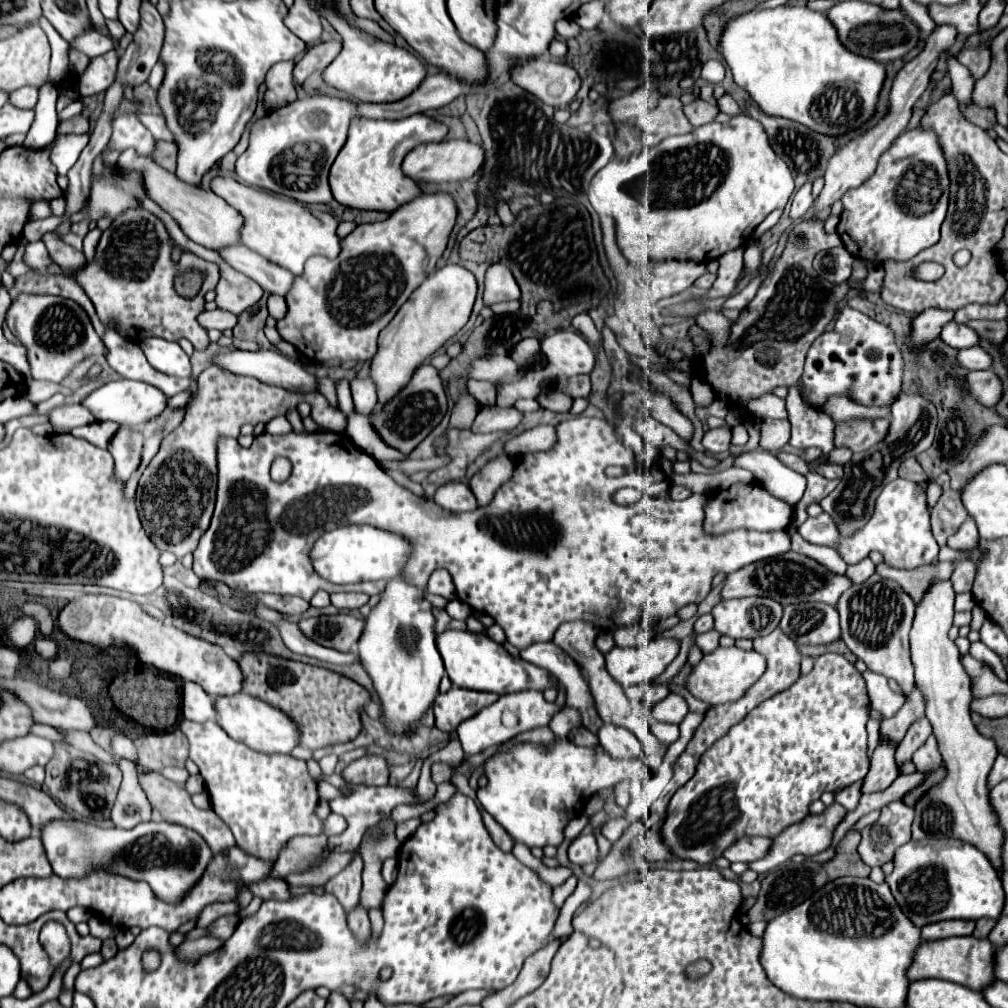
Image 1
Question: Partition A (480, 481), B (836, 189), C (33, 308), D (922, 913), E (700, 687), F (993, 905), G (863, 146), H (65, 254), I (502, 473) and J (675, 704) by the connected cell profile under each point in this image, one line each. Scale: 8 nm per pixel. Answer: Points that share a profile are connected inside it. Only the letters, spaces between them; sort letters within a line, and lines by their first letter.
A I
B G
C
D F
E
H
J

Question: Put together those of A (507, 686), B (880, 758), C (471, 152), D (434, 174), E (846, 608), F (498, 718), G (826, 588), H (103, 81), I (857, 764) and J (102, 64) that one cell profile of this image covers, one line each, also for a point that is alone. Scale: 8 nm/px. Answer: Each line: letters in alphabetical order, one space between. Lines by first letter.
A
B
C D
E
F
G
H J
I

